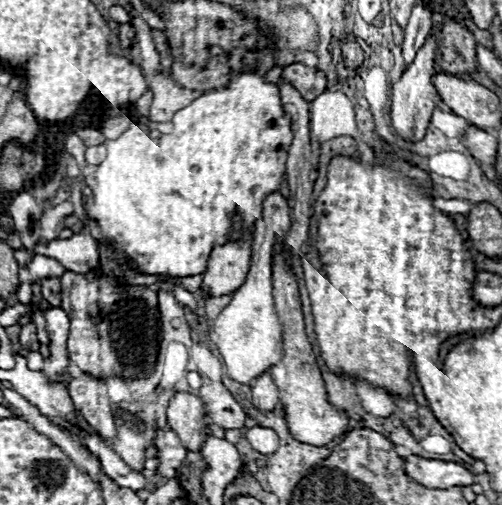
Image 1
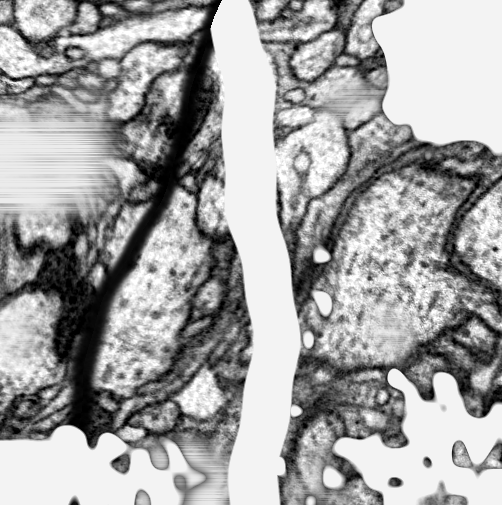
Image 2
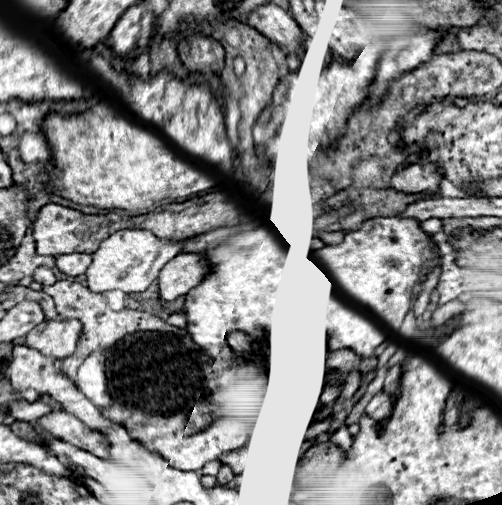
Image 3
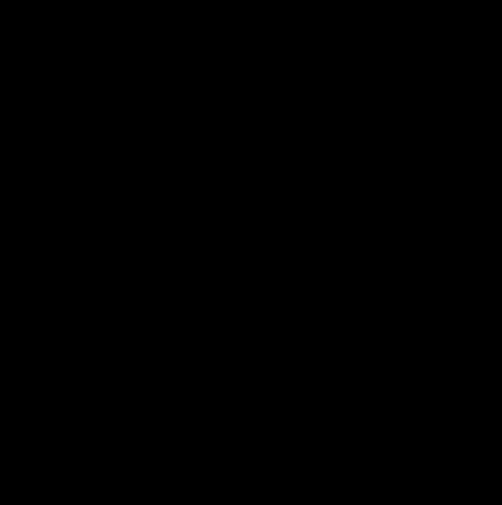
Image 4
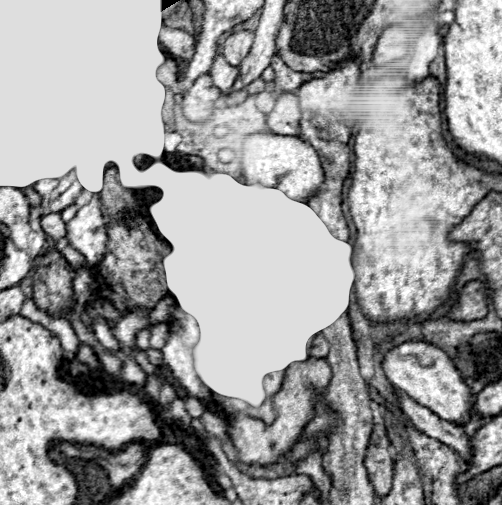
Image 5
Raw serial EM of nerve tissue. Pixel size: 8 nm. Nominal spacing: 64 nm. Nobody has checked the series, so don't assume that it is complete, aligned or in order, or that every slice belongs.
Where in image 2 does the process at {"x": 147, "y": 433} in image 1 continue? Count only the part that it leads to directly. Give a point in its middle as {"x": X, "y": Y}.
{"x": 269, "y": 7}

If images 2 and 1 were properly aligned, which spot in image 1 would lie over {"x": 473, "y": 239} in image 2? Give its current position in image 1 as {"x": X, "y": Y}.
{"x": 467, "y": 376}

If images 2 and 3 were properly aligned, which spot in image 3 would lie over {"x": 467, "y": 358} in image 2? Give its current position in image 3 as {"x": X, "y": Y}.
{"x": 153, "y": 27}

